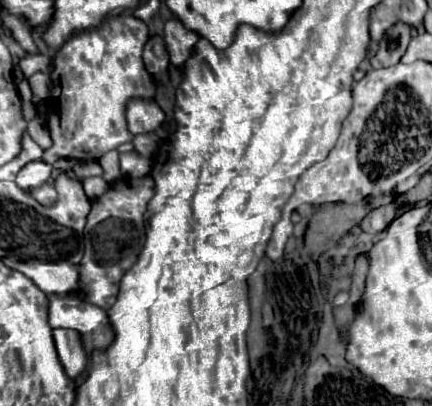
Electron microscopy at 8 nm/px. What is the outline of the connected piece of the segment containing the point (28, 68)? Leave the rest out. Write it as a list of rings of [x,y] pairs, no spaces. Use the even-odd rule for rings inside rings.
[[[27,54],[27,58],[23,58],[23,60],[19,62],[19,66],[21,66],[21,70],[23,70],[25,76],[31,76],[31,74],[37,71],[48,71],[50,65],[51,59],[49,56],[43,56],[43,54],[39,54],[39,56]]]

